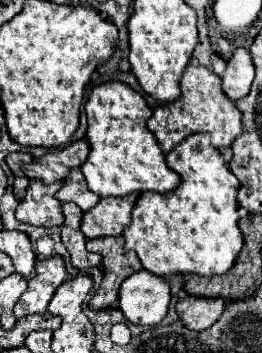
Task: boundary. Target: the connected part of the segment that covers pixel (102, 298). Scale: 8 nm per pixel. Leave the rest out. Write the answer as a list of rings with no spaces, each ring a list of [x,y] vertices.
[[[102,237],[102,239],[90,239],[86,243],[86,249],[92,253],[102,255],[102,271],[104,279],[98,289],[98,293],[90,299],[88,307],[94,311],[106,309],[118,299],[120,283],[130,277],[132,273],[140,271],[140,259],[136,253],[124,253],[124,237]]]

